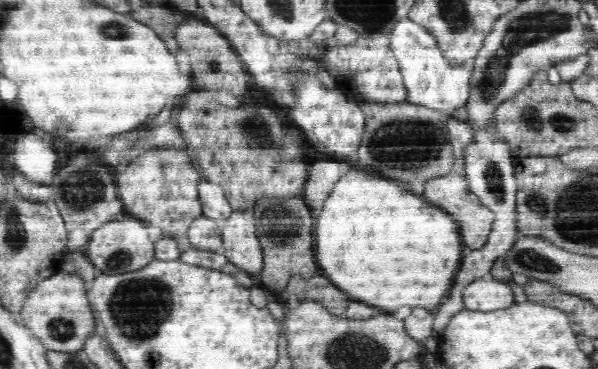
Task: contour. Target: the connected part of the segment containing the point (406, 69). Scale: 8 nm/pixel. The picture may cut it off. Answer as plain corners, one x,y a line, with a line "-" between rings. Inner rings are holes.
407,16
400,18
390,30
390,48
398,60
406,92
404,102
420,105
447,116
462,109
468,98
470,69
467,65
446,64
436,43
424,28

